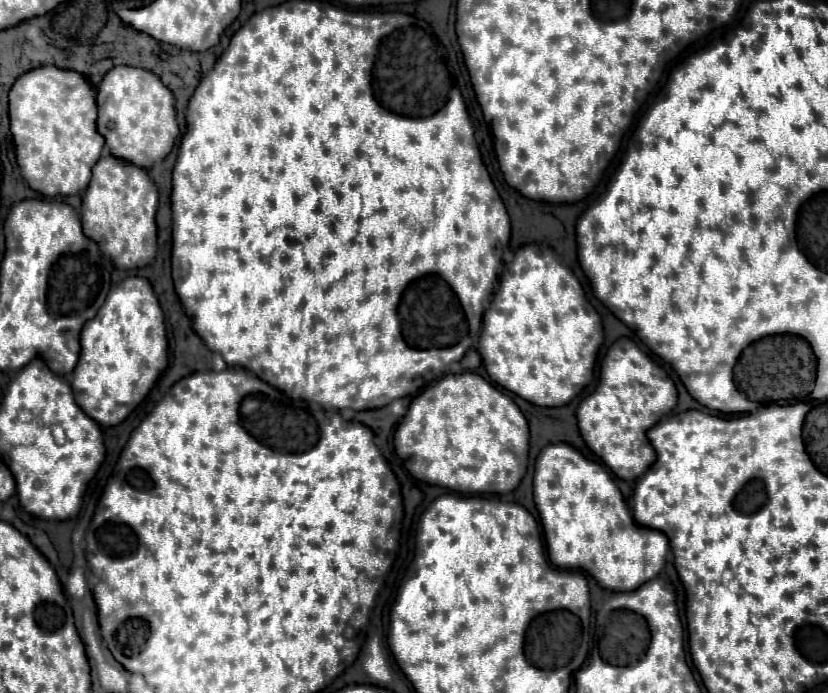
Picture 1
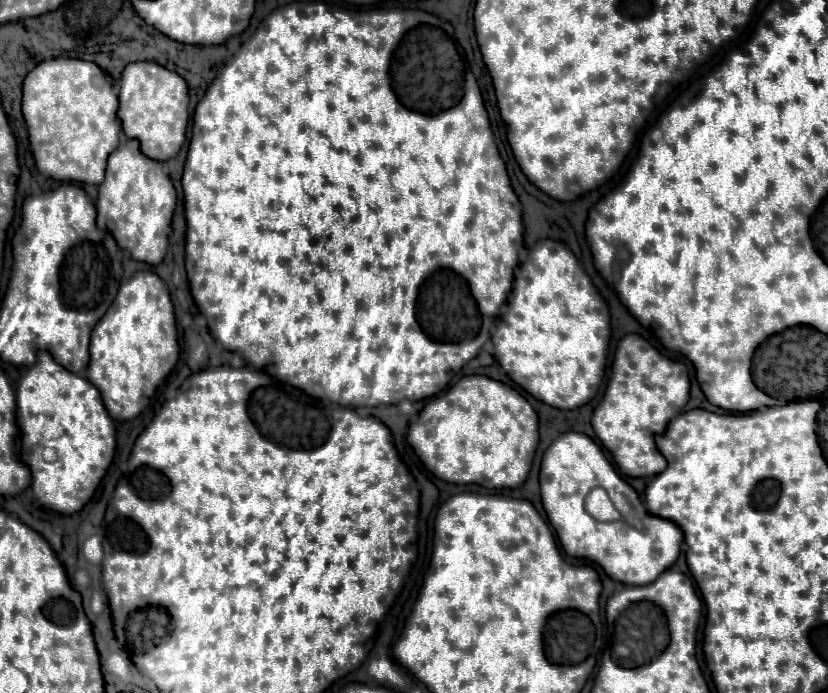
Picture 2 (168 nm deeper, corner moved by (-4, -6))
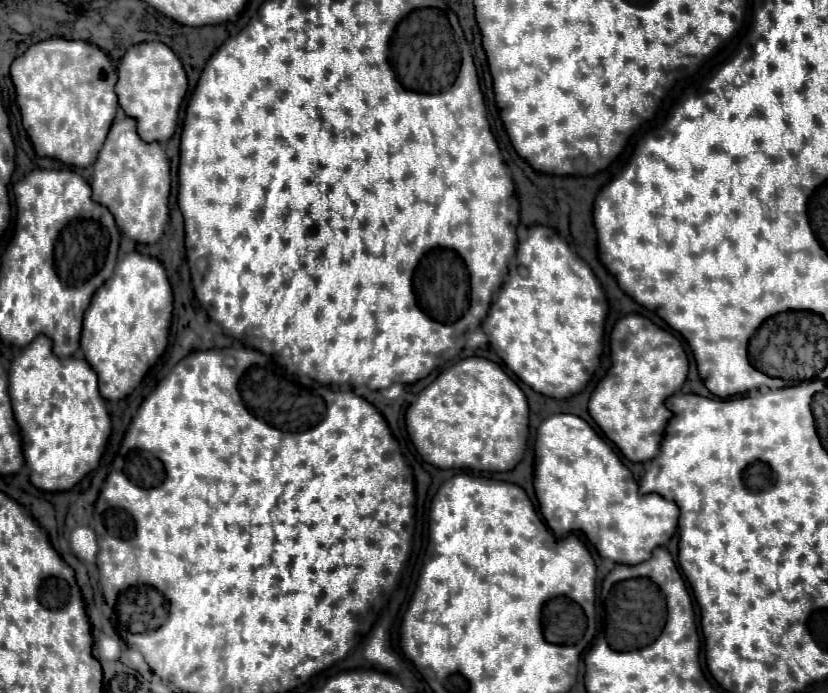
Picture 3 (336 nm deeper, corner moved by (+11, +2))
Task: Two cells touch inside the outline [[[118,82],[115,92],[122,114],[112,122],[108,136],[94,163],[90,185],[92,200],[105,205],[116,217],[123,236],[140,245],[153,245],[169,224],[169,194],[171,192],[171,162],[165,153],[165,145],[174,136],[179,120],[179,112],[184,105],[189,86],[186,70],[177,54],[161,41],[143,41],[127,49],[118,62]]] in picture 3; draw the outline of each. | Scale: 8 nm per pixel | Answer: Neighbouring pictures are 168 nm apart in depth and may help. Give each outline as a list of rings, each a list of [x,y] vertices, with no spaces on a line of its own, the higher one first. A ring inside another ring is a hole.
[[[143,41],[130,46],[117,65],[118,82],[114,90],[119,110],[135,119],[137,132],[144,142],[166,145],[178,128],[179,112],[188,93],[189,82],[183,63],[166,43]]]
[[[121,114],[112,122],[108,136],[95,159],[93,177],[90,180],[92,200],[105,205],[113,217],[116,217],[123,236],[140,245],[155,244],[161,239],[170,221],[167,203],[171,192],[171,162],[165,152],[165,144],[144,142],[137,132],[135,119]]]

